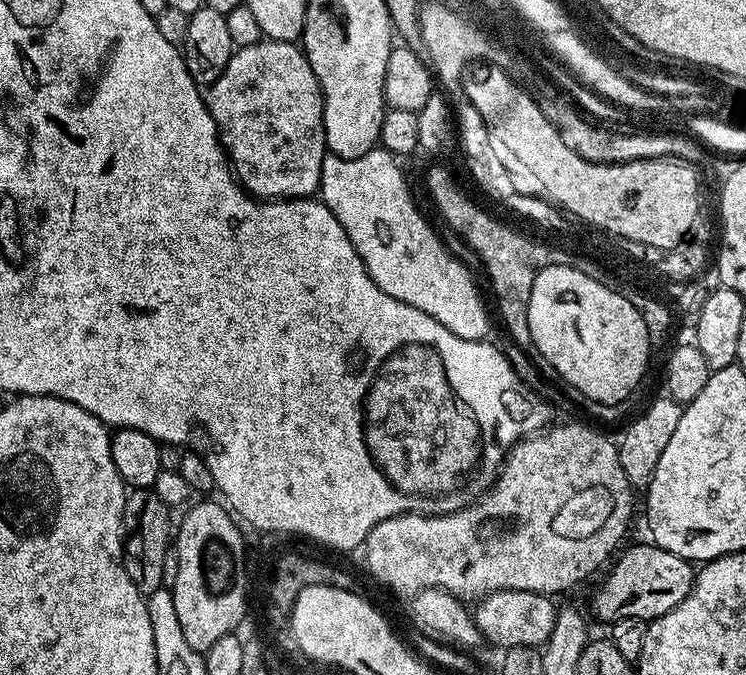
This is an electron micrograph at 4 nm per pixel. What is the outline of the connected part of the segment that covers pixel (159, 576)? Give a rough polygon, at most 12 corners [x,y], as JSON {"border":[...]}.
{"border":[[151,488],[124,497],[124,569],[141,594],[165,587],[170,510]]}

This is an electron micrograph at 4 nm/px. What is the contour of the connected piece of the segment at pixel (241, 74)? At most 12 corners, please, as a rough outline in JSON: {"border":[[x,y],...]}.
{"border":[[299,43],[236,48],[206,103],[249,196],[317,195],[324,95]]}

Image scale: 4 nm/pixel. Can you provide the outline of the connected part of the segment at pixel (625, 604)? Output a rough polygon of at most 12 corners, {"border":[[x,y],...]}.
{"border":[[651,542],[626,548],[593,614],[657,620],[692,589],[693,565]]}

